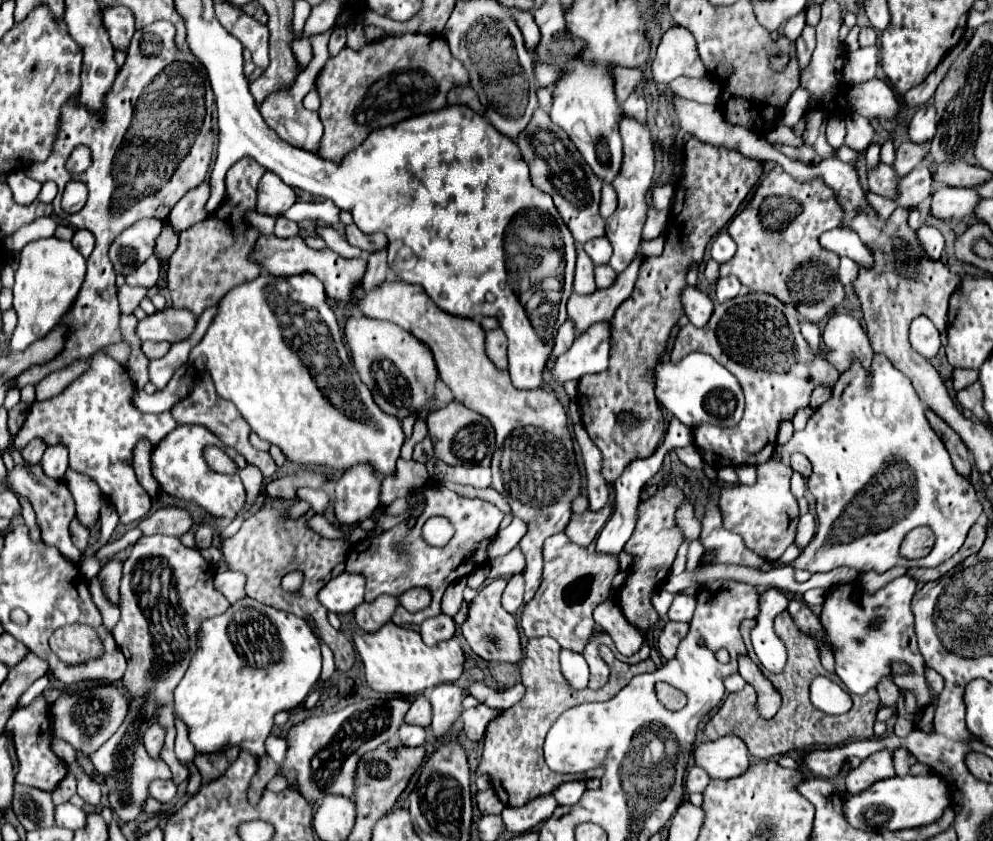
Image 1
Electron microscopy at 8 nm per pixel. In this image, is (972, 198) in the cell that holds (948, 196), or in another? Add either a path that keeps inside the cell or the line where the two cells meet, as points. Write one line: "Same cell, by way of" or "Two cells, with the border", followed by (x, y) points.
Same cell, by way of (960, 198)

